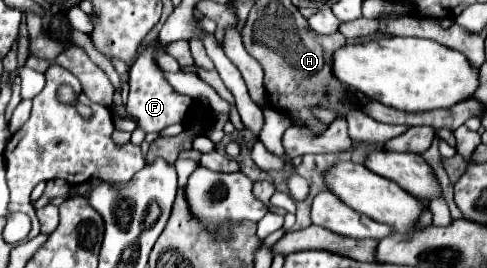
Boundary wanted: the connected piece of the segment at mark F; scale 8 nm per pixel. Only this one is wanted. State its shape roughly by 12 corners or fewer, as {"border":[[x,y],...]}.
{"border":[[155,39],[129,69],[127,113],[145,133],[183,123],[193,99],[157,65]]}

